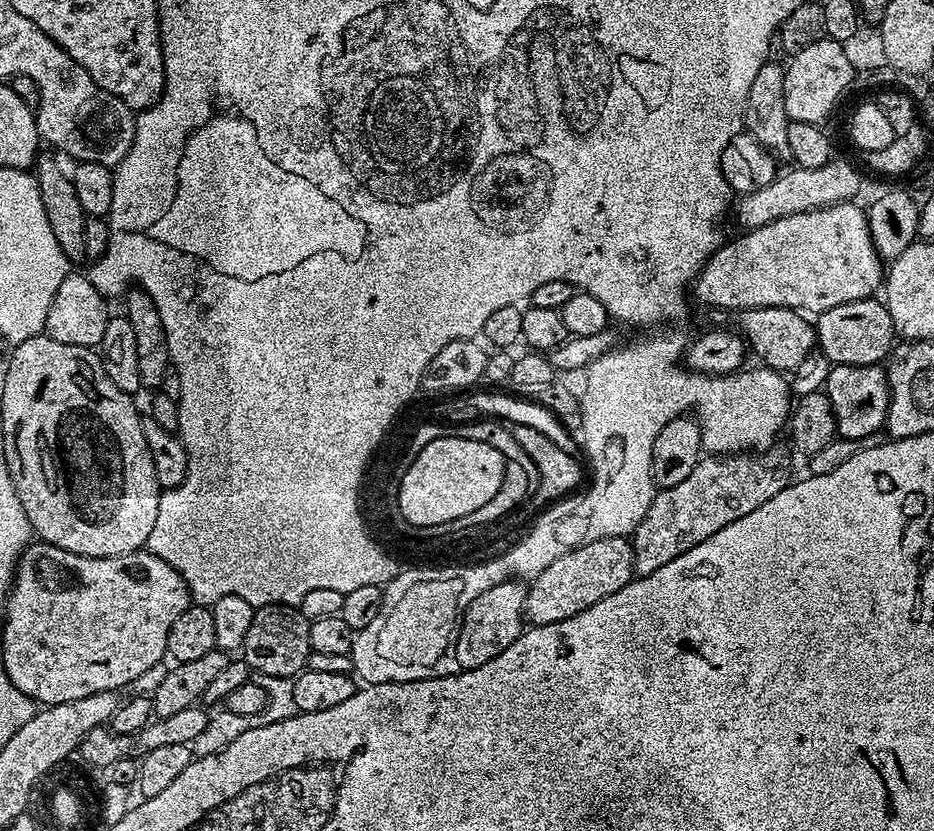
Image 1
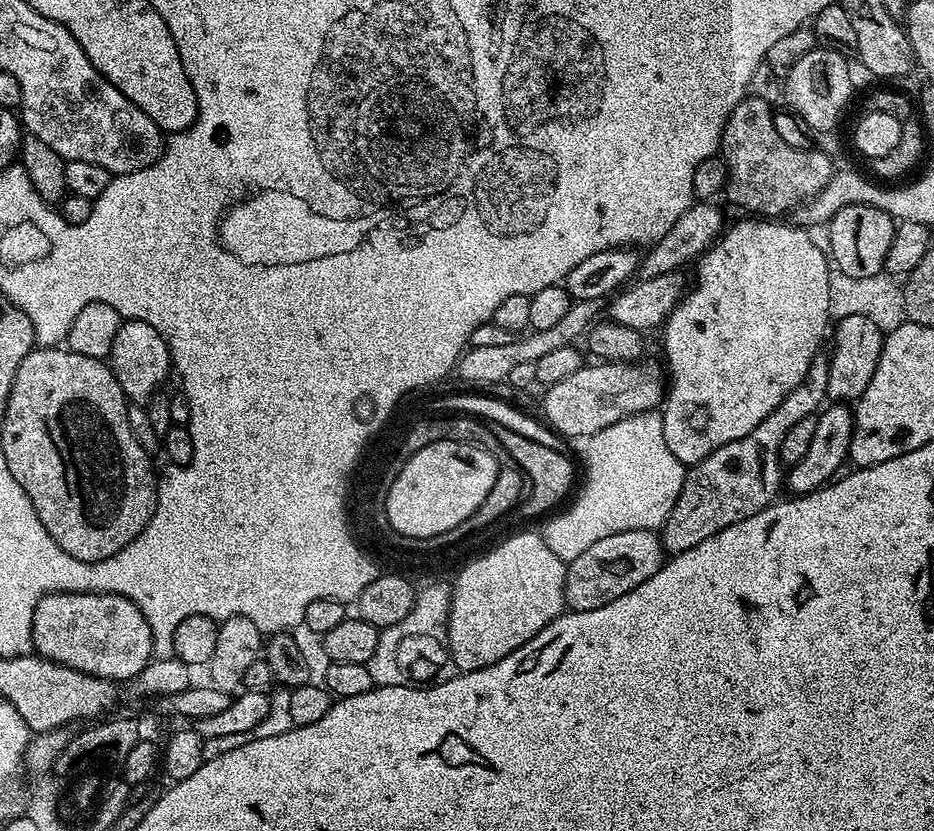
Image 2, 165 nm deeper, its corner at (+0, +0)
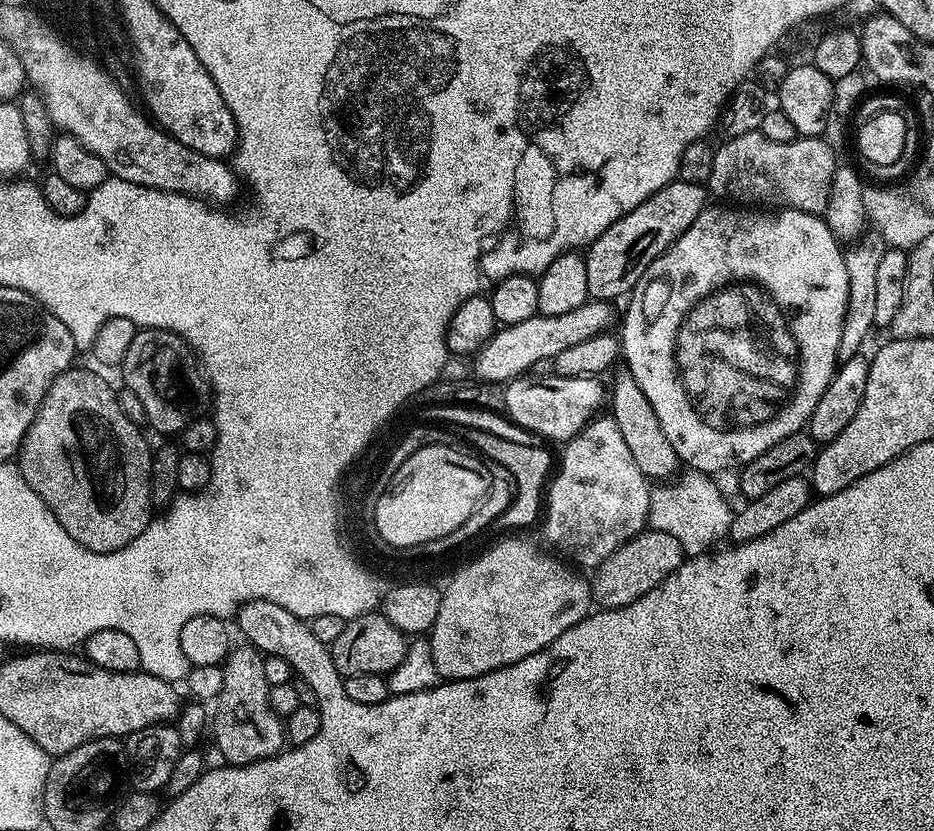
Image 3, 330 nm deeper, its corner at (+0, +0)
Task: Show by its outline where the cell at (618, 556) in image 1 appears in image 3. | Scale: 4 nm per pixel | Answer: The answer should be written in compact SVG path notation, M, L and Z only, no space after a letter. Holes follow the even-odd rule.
M645 530L639 532L632 540L626 541L614 554L610 554L599 568L595 569L590 583L592 588L593 601L601 609L621 608L654 590L678 566L683 564L686 553L674 538L674 534L657 532L655 530ZM596 576L596 577L594 577Z

